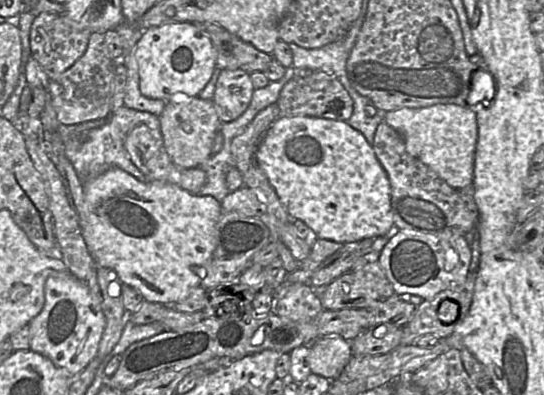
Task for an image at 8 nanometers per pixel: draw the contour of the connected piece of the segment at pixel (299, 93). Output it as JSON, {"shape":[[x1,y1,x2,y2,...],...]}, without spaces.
{"shape":[[295,68,294,77,281,90,277,104,282,117,309,116,348,121,354,110,353,99,335,76,298,68]]}

